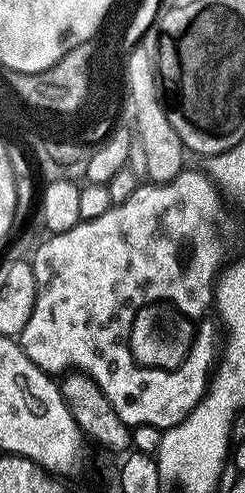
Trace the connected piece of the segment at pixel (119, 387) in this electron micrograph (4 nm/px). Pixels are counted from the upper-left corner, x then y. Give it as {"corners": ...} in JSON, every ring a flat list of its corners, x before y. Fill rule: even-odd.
{"corners":[[187,168,171,182,140,184,135,187,133,196,129,196,123,202,112,204,104,215,97,216,96,219,80,221,65,232,47,236,47,239,36,248,35,258,33,257,31,262,37,280,37,296,33,304,33,316,29,316,29,324,25,324,25,328,17,335,17,341,22,346,25,356,29,356,29,360,33,360,33,364,37,364,37,368,48,372,72,370,88,374,103,389,105,396,109,396,109,404,113,404,117,416,121,416,121,420,126,426,132,428,155,426,158,430,165,431,186,420,189,412,193,412,193,408,203,399,204,394,201,393,201,388,197,388,197,382,185,382,185,380,191,378,191,374,212,374,217,365,217,355,221,350,221,334,220,331,219,334,215,331,216,319,214,317,207,318,207,313,212,313,215,300,214,285,225,266,225,261,223,262,223,233,227,230,227,210,223,207,222,197,224,198,224,195,219,187,206,173,200,172,198,174,197,171],[145,310,151,310,155,314,153,316,155,330,163,338,177,338,181,326,183,324,189,326,187,348,183,352,183,358,175,366,145,364,145,362,137,360,137,356,133,352,133,328,135,328,139,314]]}

